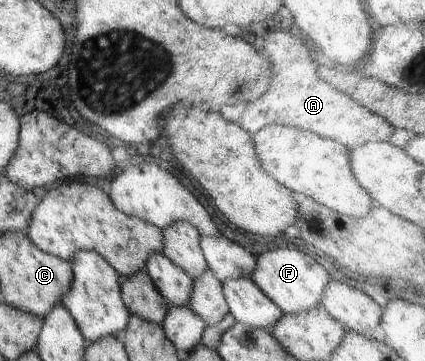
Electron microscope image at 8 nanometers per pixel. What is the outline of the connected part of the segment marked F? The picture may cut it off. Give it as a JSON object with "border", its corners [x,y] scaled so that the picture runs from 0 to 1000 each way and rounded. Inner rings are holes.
{"border":[[[647,676],[640,693],[624,695],[602,720],[605,740],[595,745],[591,767],[666,870],[708,867],[751,845],[755,817],[774,784],[774,756],[727,701],[704,687],[680,687],[673,676]]]}

